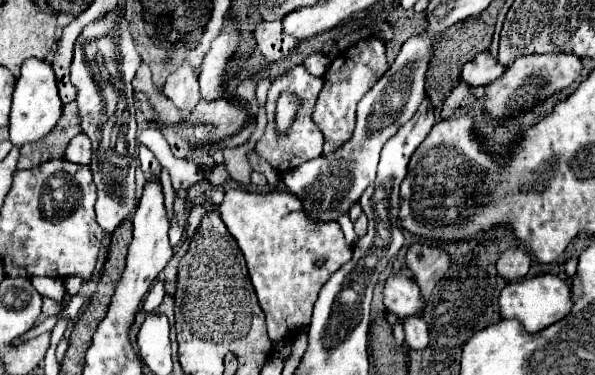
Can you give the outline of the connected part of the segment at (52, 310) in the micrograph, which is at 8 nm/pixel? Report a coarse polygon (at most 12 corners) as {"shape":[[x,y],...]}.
{"shape":[[44,298],[42,318],[56,316],[62,310],[62,302]]}

